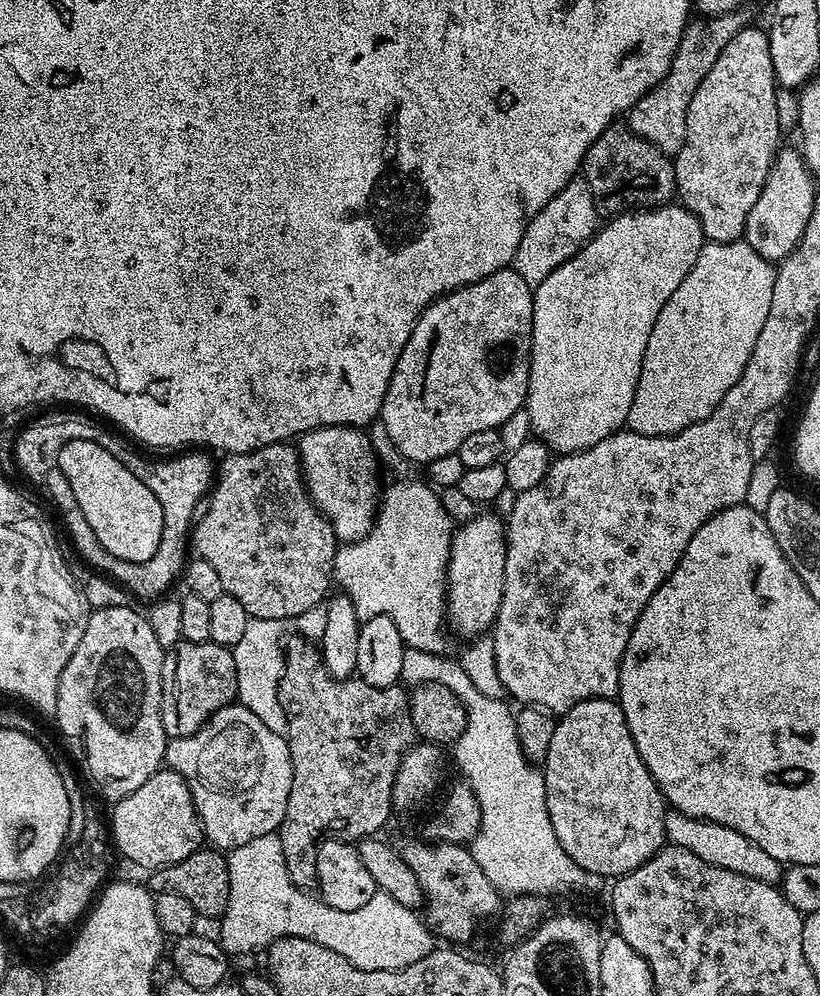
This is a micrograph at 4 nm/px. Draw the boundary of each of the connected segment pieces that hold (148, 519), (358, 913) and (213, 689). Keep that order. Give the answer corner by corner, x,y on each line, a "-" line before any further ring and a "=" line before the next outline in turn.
68,441
57,454
56,467
66,474
66,482
70,482
70,490
78,502
78,510
90,522
90,530
94,530
94,538
114,558
132,561
142,553
149,553
155,547
156,536
163,527
164,511
146,488
126,466
122,466
113,454
90,441
=
276,832
262,834
262,838
250,838
250,842
231,849
226,859
230,874
230,898
224,915
219,917
224,938
218,943
228,944
229,954
238,954
238,952
252,954
256,952
252,944
258,944
264,950
278,938
297,936
318,942
334,950
334,954
342,954
342,958
346,958
362,970
395,972
397,968
405,968
426,958
426,954
430,954
433,950
432,929
421,917
420,920
416,917
417,913
413,909
402,906
402,902
394,902
390,894
377,890
374,898
370,898
370,902
366,902
366,906
358,910
334,910
315,895
297,888
288,873
286,858
282,854
282,842
=
181,640
175,648
165,651
162,678
160,679
160,717
164,735
168,738
189,736
207,724
209,718
219,710
233,703
236,695
236,663
231,651
225,645

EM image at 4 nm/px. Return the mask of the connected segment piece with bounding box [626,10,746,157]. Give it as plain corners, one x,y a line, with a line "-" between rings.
737,10
728,12
724,16
712,17
716,24
708,24
708,32
704,32
704,36
692,36
692,32
686,32
688,36
682,34
678,50
670,62
670,70
626,113
627,126
635,136
640,136
646,142
658,146
658,150
662,150
671,157
675,157
676,153
682,150
686,138
686,114
690,110
690,98
694,98
702,78
706,78
706,74
710,74
710,66
714,66
714,62
718,62
718,54
722,54
722,50
726,50
726,42
730,42
730,38
734,38
734,34
738,34
741,28
745,27
744,14
743,11

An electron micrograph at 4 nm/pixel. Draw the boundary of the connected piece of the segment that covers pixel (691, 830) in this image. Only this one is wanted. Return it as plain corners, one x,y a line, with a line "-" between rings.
675,810
665,811
664,821
666,840
671,847
690,850
690,854
698,854
698,858
702,858
702,862
710,862
710,866
722,866
722,870
734,870
734,874
742,874
746,878
754,878
767,884
781,883
781,864
770,858
770,854
766,854
762,846
738,834
738,830
730,830
713,820
693,820
692,817

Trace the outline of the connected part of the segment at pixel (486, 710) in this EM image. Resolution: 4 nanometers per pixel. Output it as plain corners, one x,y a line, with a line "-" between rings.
405,647
402,654
402,674
400,680
406,682
411,676
420,676
425,681
446,686
456,693
464,707
467,708
466,730
456,739
456,764
464,771
463,779
474,790
480,807
480,828
470,842
470,851
474,862
482,866
482,874
490,878
496,891
505,897
539,896
547,897
547,892
560,892
563,888
576,888
583,882
590,891
596,892
602,884
601,877
592,872
585,872
579,868
562,850
558,837
554,835
554,826
550,826
550,818
546,810
546,786
544,785
543,771
535,763
523,756
522,748
518,744
518,735
515,730
515,715
513,709
508,709
503,699
482,694
470,682
466,670
457,659
447,660
447,655
436,652
427,652
417,648

